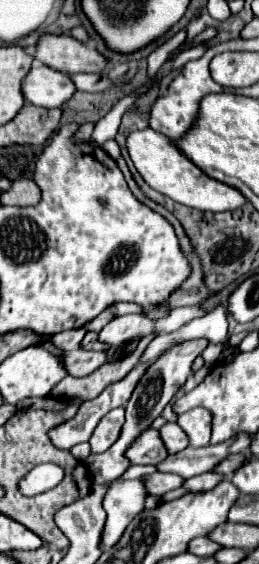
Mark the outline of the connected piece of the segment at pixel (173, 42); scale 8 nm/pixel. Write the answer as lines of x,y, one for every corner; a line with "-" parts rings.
182,28
182,30
180,30
178,34
174,34
170,40
166,40
164,44
160,44
156,50
152,50
150,56
146,58
146,60
148,60
148,74
150,74
150,76
156,74
156,72
162,68
162,64
168,60
170,52
174,52
184,40
186,40
186,28

